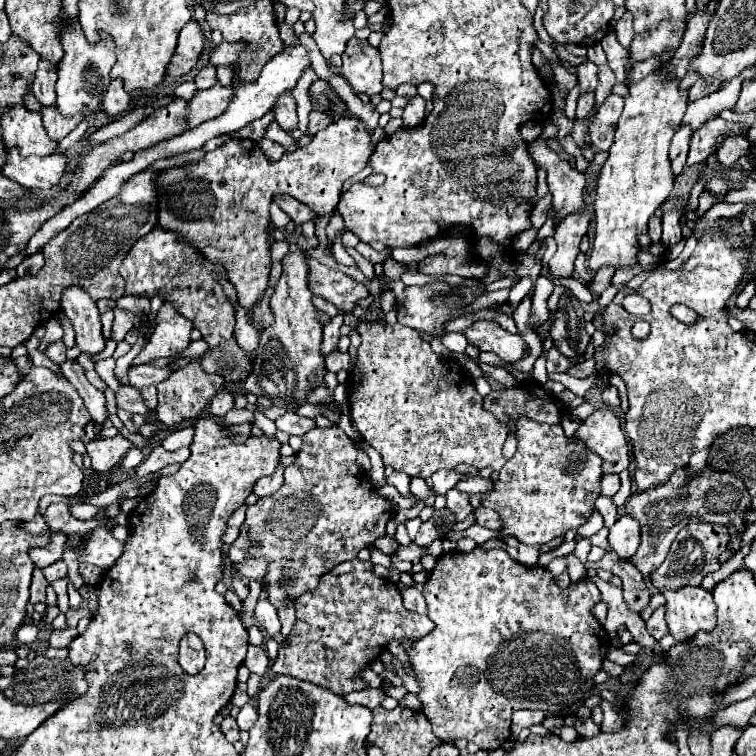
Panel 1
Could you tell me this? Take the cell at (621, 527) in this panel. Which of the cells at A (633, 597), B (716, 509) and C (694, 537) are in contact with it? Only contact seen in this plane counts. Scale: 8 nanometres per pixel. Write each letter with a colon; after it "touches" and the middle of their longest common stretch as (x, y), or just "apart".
A: touches (616, 554)
B: touches (639, 531)
C: apart

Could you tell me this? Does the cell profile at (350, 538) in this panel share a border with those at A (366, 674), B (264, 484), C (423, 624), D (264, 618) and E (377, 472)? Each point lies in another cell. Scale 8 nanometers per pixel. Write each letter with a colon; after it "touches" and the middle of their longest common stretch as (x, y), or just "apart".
A: apart
B: touches (279, 488)
C: touches (322, 576)
D: touches (269, 600)
E: touches (372, 481)

